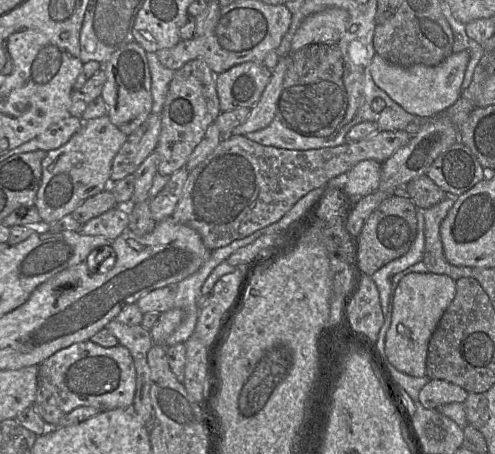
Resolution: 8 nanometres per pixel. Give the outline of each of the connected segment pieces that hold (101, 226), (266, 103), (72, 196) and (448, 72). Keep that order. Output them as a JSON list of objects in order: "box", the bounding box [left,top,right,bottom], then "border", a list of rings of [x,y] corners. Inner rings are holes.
[{"box":[81,206,129,241],"border":[[[116,206],[113,209],[87,221],[81,227],[81,233],[90,236],[103,236],[114,241],[124,229],[128,228],[129,211],[125,206]]]},{"box":[231,56,289,136],"border":[[[288,56],[280,57],[271,71],[271,78],[259,101],[251,108],[247,120],[232,130],[231,136],[245,136],[269,126],[275,118],[278,101],[282,92],[285,72],[289,65]]]},{"box":[34,115,127,225],"border":[[[104,115],[82,122],[81,128],[64,145],[46,153],[42,162],[41,185],[34,205],[44,225],[71,214],[86,199],[109,187],[113,159],[126,138],[127,135]]]},{"box":[370,50,469,118],"border":[[[463,50],[458,53],[452,52],[440,64],[433,67],[422,64],[402,67],[376,54],[370,65],[370,73],[377,87],[405,111],[421,118],[431,118],[451,107],[459,98],[469,58],[469,52]]]}]

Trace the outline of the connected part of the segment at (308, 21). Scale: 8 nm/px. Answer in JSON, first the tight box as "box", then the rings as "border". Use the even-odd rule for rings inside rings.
{"box":[291,8,349,52],"border":[[[328,8],[307,17],[291,41],[291,52],[297,52],[311,44],[338,44],[348,30],[349,20],[348,11],[341,8]]]}

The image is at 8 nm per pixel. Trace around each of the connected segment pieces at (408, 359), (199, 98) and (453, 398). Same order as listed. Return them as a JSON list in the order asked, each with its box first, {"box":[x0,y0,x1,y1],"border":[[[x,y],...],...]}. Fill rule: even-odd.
[{"box":[385,272,456,377],"border":[[[412,272],[399,281],[394,292],[391,325],[385,337],[386,356],[399,372],[412,377],[426,376],[430,338],[455,295],[456,281],[445,274]]]},{"box":[154,59,220,176],"border":[[[201,59],[191,60],[175,71],[161,112],[161,130],[154,150],[158,154],[158,174],[171,176],[185,167],[207,128],[220,115],[215,77],[207,63]]]},{"box":[419,380,468,409],"border":[[[429,380],[419,392],[419,402],[426,409],[437,409],[449,403],[463,403],[468,392],[443,380]]]}]

